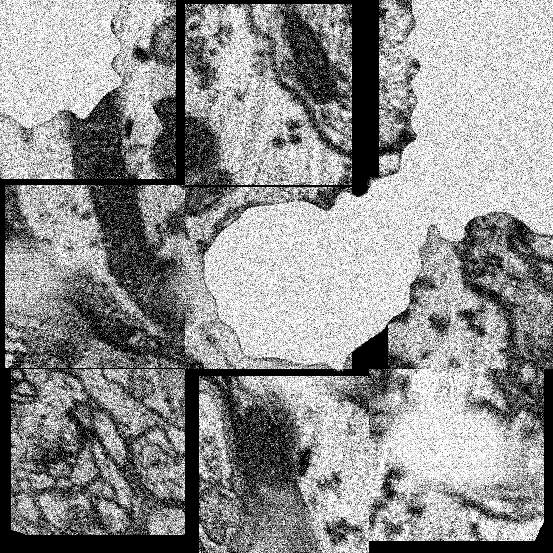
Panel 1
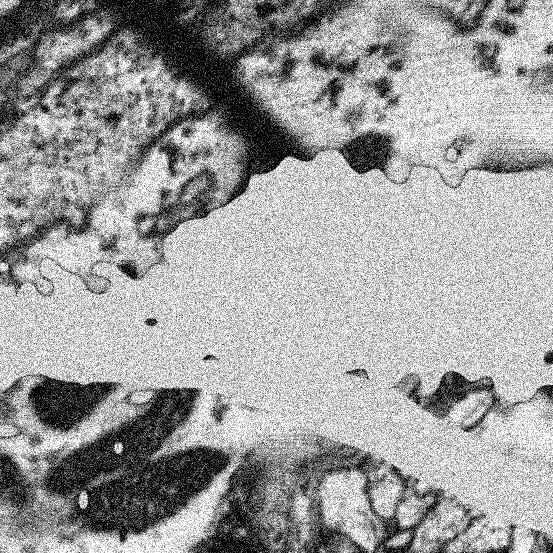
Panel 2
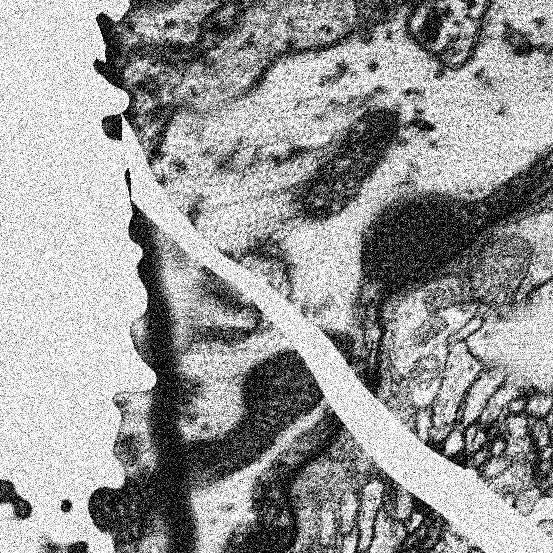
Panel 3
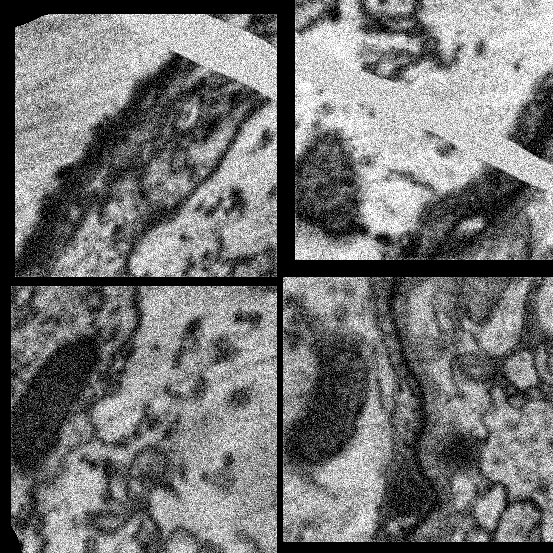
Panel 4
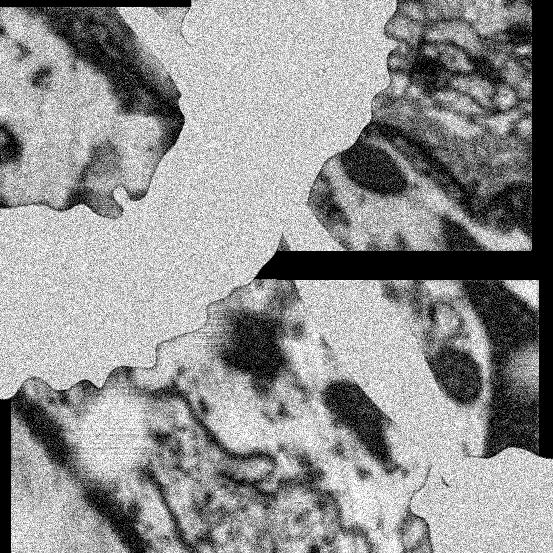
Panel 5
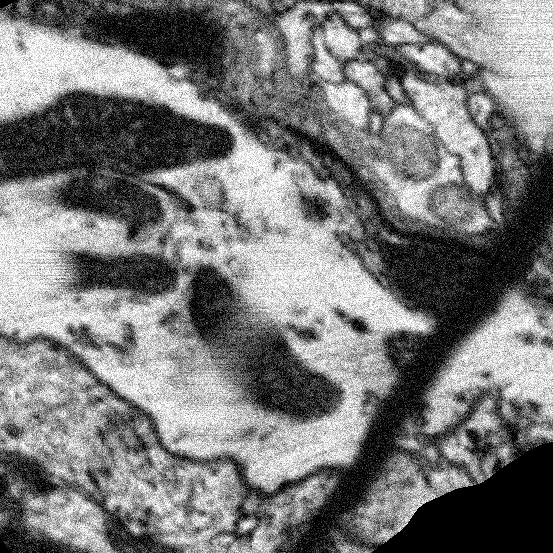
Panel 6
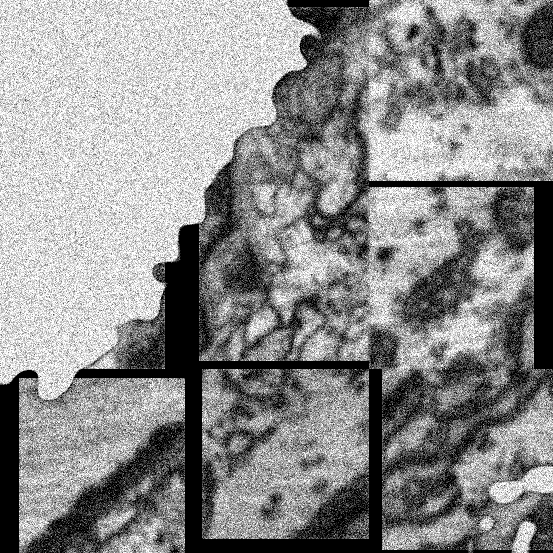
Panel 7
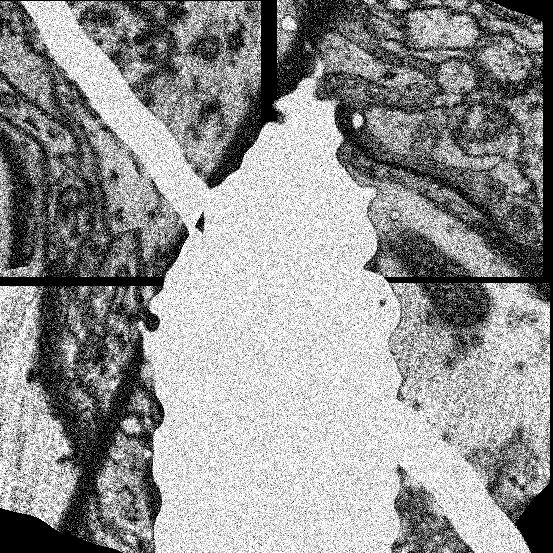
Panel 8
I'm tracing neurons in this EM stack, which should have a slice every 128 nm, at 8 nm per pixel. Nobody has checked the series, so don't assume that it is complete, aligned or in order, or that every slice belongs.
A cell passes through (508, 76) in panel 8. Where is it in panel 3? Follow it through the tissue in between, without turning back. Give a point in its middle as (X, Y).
(484, 388)

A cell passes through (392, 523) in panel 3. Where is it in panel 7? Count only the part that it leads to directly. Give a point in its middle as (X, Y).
(266, 320)

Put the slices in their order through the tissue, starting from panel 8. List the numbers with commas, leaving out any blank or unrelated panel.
8, 4, 7, 1, 3, 5, 6, 2

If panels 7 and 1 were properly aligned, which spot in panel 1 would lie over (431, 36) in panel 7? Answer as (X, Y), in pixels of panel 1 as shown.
(212, 25)

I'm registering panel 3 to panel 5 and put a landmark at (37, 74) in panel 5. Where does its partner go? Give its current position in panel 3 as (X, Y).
(513, 111)

